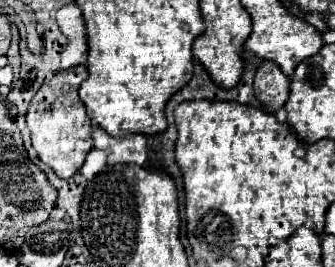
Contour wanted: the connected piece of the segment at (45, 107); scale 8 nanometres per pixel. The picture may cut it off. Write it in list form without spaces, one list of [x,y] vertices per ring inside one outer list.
[[[85,65],[57,71],[51,79],[47,79],[41,85],[37,95],[31,99],[31,103],[27,107],[27,115],[25,115],[27,129],[31,133],[31,143],[39,155],[39,159],[45,165],[49,165],[55,171],[55,175],[61,179],[69,179],[71,175],[75,175],[83,167],[85,157],[93,147],[91,119],[85,111],[83,101],[77,95],[79,85],[85,79],[87,79]]]

